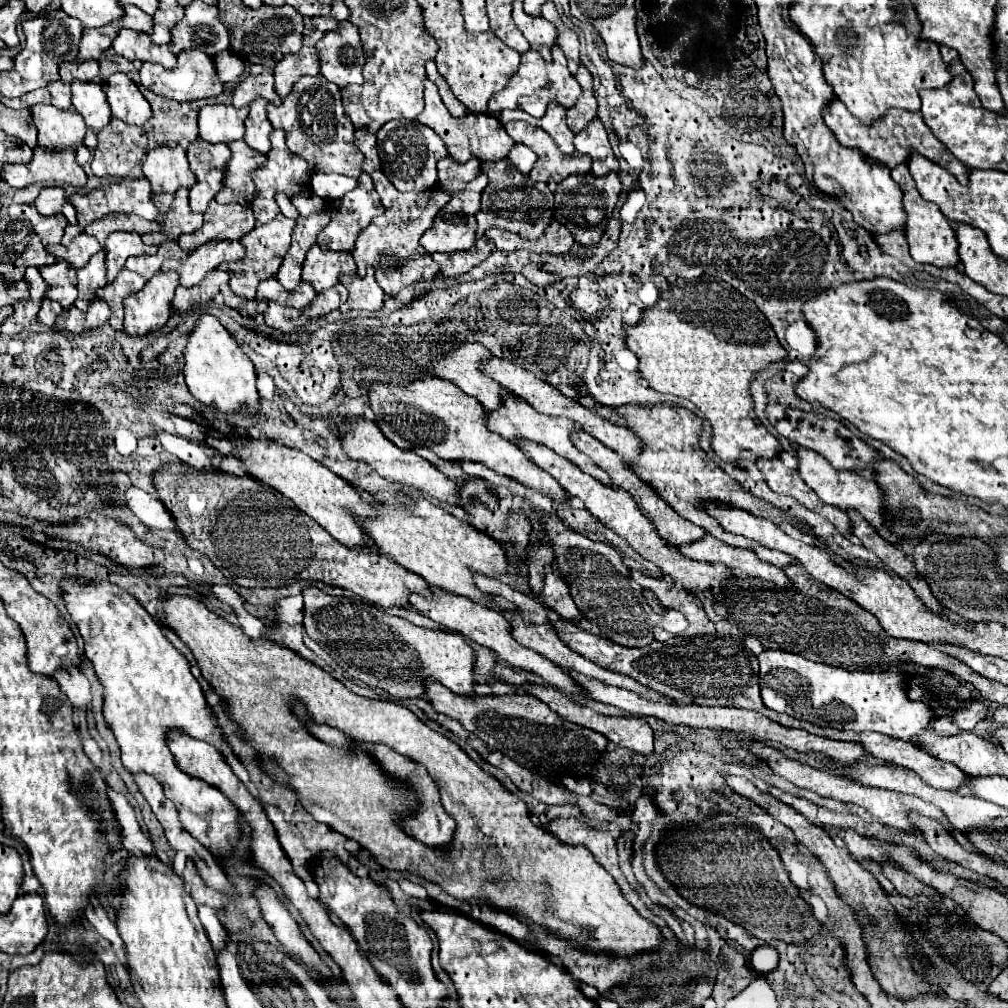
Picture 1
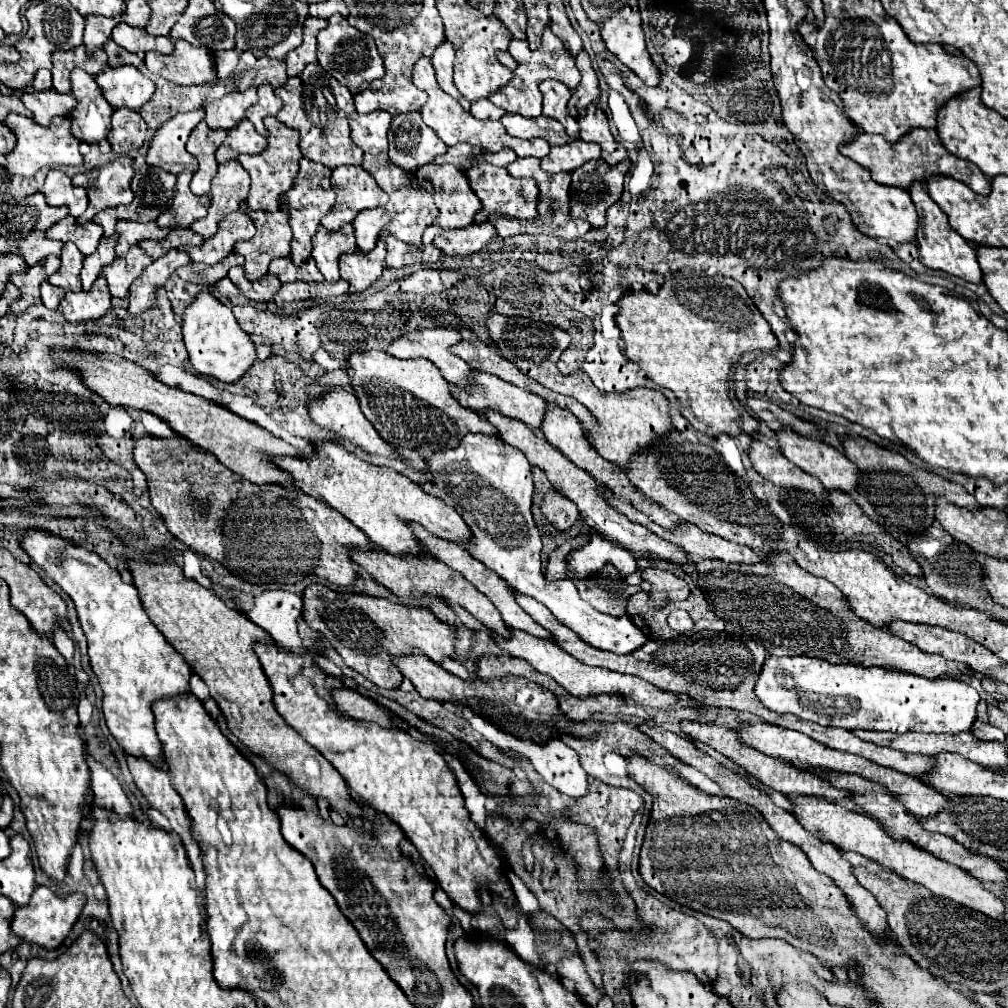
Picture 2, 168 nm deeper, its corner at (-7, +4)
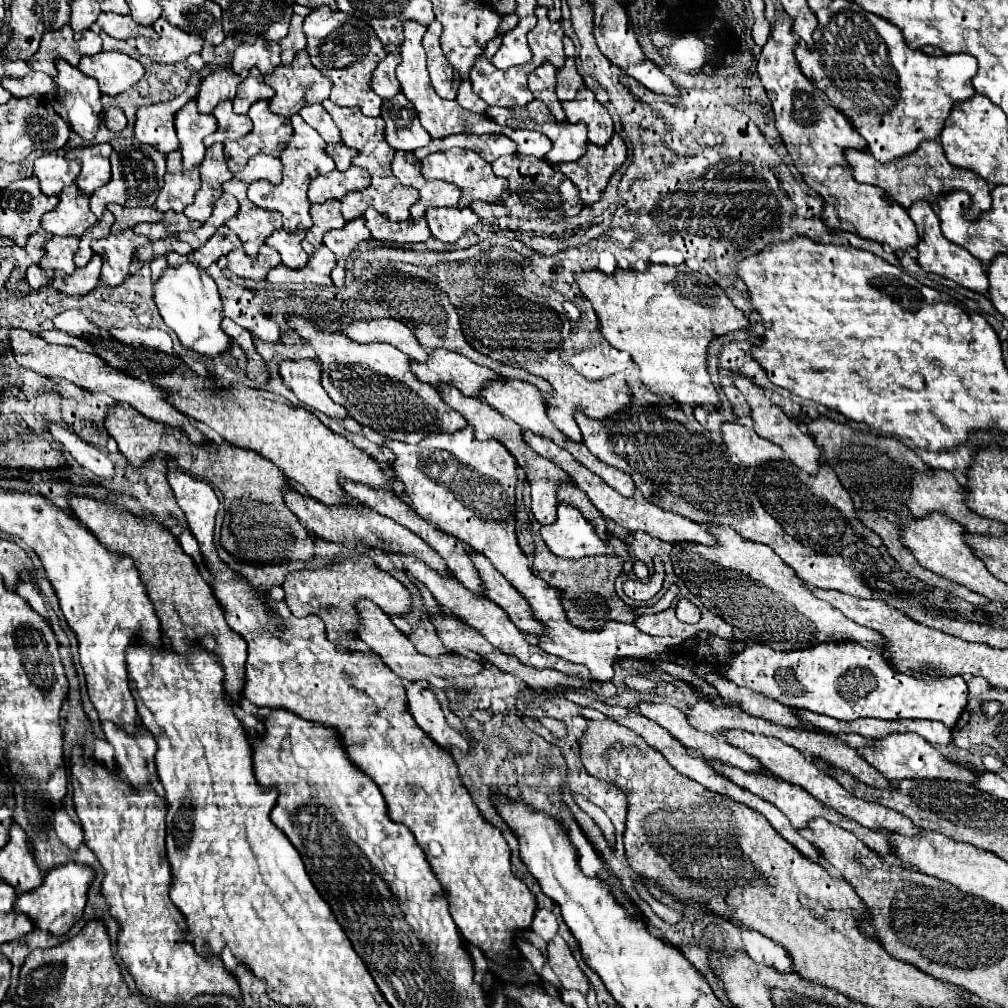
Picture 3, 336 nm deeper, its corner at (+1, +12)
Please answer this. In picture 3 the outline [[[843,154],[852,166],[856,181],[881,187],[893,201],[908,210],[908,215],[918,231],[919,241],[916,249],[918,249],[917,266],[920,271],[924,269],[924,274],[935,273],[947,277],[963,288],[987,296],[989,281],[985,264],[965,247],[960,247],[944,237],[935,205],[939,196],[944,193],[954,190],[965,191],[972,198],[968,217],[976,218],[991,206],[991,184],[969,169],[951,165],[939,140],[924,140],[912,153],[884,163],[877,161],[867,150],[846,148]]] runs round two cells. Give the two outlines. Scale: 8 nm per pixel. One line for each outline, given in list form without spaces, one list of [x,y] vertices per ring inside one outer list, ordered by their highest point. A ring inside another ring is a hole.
[[[924,140],[912,153],[904,154],[893,161],[884,163],[877,161],[867,150],[846,148],[843,150],[843,154],[852,166],[856,181],[881,187],[893,201],[900,203],[900,206],[907,210],[920,199],[935,206],[940,195],[954,190],[970,194],[972,206],[968,212],[969,218],[978,217],[983,211],[989,210],[991,206],[991,184],[969,169],[951,165],[946,159],[939,140]]]
[[[920,199],[915,201],[908,209],[908,215],[912,218],[918,231],[919,241],[916,246],[916,249],[918,249],[918,269],[920,271],[924,269],[924,274],[935,273],[947,277],[963,288],[965,287],[975,291],[975,293],[987,296],[989,281],[985,264],[974,257],[965,247],[960,247],[957,243],[952,243],[952,241],[944,237],[940,228],[940,219],[936,212],[936,207],[928,203],[928,201]]]

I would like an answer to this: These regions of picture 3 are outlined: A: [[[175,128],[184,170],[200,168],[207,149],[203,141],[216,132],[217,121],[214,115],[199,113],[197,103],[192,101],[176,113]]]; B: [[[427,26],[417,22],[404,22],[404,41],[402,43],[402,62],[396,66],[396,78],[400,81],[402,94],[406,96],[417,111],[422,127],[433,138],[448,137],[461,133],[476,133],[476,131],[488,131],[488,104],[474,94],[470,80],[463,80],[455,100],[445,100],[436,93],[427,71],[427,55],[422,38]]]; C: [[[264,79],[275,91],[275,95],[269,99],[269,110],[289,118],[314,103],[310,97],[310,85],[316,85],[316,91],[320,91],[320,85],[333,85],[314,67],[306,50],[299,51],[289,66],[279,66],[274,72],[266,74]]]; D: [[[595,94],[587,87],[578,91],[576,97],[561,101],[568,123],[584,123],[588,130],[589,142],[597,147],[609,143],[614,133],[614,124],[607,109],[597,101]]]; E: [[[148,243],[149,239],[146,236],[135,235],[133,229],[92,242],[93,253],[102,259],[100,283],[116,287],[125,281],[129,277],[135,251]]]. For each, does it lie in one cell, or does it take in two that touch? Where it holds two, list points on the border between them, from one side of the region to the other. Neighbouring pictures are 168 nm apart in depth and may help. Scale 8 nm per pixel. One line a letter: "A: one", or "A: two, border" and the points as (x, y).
A: one
B: two, border (454, 100), (466, 109), (484, 114)
C: one
D: one
E: one

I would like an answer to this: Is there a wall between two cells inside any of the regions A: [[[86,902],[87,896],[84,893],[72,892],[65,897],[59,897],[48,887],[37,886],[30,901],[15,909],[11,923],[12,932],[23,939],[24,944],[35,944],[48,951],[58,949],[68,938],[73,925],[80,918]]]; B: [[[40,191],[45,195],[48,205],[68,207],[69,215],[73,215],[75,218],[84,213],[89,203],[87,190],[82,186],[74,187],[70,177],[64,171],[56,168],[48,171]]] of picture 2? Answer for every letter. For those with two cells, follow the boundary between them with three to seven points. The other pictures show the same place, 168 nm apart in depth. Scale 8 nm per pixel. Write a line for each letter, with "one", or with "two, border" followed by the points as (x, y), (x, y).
A: one
B: one

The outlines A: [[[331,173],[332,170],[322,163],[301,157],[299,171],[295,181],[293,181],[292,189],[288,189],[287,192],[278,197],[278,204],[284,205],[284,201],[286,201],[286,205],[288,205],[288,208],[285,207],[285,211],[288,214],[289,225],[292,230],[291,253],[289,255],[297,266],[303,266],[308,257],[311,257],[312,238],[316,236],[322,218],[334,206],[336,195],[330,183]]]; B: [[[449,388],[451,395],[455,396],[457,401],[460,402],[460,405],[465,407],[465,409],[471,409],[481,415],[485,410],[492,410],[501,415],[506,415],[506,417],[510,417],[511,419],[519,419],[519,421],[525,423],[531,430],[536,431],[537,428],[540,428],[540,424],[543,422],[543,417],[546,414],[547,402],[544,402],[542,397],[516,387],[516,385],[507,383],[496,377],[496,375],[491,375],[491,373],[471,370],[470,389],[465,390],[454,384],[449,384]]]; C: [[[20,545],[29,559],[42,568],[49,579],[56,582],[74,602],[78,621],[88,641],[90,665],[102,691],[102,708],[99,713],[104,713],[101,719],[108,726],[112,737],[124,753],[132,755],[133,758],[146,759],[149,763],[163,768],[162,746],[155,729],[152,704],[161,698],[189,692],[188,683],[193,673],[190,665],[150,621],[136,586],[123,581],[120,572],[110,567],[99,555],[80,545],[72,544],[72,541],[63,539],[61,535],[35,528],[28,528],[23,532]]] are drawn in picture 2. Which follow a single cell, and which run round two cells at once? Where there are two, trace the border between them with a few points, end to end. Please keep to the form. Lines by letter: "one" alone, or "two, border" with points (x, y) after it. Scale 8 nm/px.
A: one
B: one
C: one

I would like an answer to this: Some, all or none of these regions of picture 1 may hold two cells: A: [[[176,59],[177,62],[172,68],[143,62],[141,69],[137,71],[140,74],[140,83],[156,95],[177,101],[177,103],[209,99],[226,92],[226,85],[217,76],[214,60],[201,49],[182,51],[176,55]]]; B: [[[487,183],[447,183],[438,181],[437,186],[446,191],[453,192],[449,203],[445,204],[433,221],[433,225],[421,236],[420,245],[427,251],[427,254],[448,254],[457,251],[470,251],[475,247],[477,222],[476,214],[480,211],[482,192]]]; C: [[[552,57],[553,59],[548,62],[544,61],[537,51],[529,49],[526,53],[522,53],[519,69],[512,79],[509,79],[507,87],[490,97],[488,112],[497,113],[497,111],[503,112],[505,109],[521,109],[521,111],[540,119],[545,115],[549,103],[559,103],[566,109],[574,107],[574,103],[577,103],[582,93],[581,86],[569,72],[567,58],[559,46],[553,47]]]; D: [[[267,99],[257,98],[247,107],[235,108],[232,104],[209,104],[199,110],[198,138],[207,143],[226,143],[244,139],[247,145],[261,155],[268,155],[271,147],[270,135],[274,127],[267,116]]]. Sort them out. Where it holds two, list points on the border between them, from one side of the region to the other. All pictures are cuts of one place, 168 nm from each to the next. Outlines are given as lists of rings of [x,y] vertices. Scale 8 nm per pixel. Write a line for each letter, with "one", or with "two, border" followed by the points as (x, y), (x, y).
A: one
B: one
C: one
D: two, border (249, 106), (244, 119), (244, 138)

